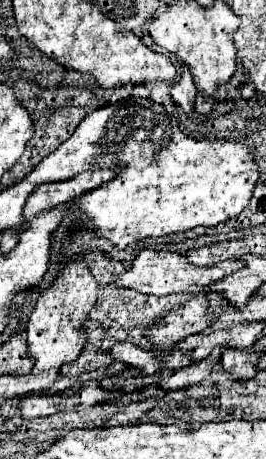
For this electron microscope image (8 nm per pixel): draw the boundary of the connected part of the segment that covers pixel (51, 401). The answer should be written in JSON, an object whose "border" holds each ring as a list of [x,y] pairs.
{"border":[[[51,394],[51,396],[27,396],[25,400],[21,400],[21,414],[27,420],[39,418],[39,416],[49,416],[55,412],[55,408],[63,403],[63,398],[59,394]]]}

